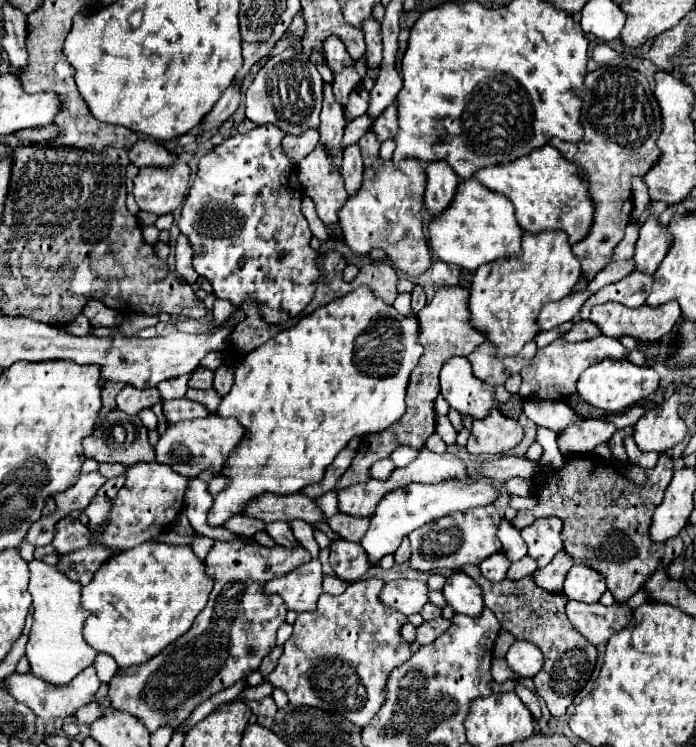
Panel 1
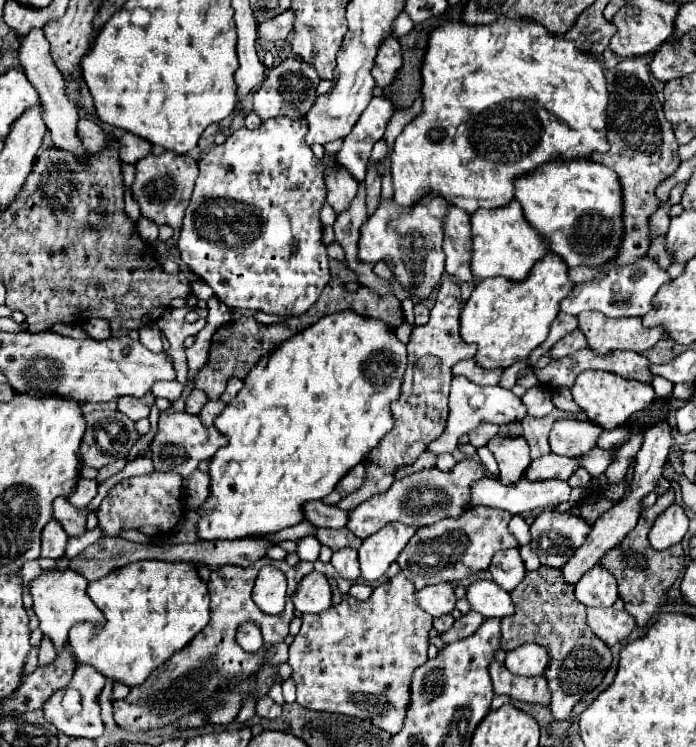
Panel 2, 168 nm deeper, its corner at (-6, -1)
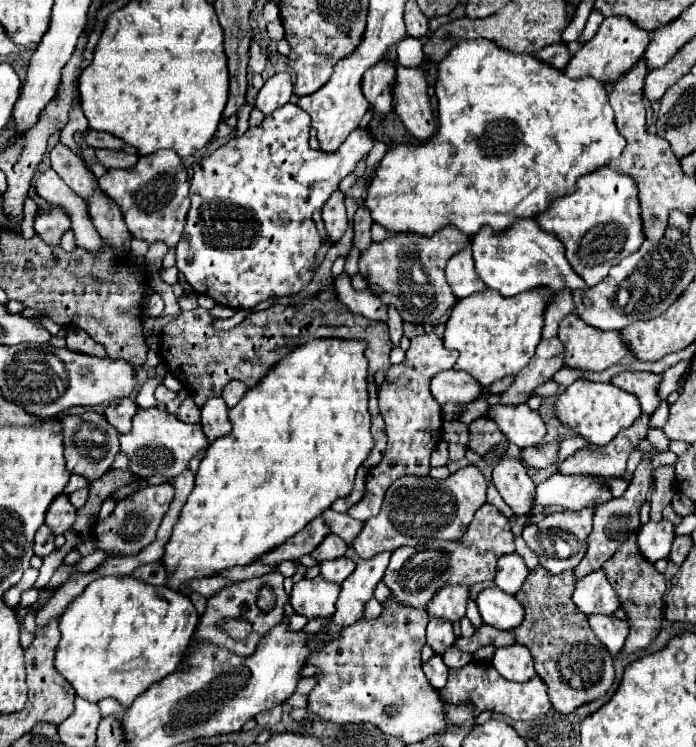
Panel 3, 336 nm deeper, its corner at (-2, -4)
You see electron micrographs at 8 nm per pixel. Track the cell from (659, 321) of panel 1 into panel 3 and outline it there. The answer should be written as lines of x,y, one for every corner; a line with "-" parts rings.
567,315
561,323
559,323
559,333
557,337
561,339
563,347
565,347
565,355
563,355
563,365
569,369
579,369
579,371
603,371
615,363
619,363
625,355
625,343
619,339
617,331
599,331
593,329
589,325
585,325
585,321
581,321
577,315

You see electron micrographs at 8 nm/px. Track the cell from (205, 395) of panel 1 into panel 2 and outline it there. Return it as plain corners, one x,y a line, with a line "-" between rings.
193,390
193,392
191,392
191,396
187,398
185,412
189,412
189,414
199,414
199,410
203,408
203,404
205,404
205,402
207,402
205,394
203,394
201,390

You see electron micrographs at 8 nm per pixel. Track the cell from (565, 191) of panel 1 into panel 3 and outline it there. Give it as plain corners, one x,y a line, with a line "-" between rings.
609,167
583,175
577,183
577,191
555,199
551,207
537,217
537,223
565,243
571,267
589,287
603,281
613,265
637,251
637,247
645,241
637,185
629,175
617,173

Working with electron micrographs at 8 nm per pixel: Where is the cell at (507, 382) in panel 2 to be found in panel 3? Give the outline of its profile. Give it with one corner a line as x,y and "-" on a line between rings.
483,395
483,397
476,399
472,401
471,403
467,404
467,409
459,417
459,421
461,423
465,423
465,425
469,425
471,421
474,421
475,419
478,419
479,417
483,416
484,413
488,409
487,400
489,398
489,395

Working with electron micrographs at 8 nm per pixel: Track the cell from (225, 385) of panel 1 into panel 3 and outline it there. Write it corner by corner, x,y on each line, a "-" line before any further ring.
231,381
227,387
225,387
225,391
223,391
223,399
225,399
225,403
229,405
229,407
233,407
233,405
237,405
239,401
241,401
241,397
247,393
247,385
245,383
241,383
241,381

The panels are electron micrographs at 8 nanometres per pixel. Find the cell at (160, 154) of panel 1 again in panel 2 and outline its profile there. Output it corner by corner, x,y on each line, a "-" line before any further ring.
123,134
119,138
119,150
121,150
121,160
127,164
137,164
139,158
145,158
151,154
151,144
145,142
141,136
135,134

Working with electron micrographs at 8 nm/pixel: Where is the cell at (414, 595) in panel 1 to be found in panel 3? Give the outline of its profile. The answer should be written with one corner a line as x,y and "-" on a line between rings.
445,585
445,589
441,589
429,603
427,613
449,621
461,621
461,617
465,617
467,601
469,601
467,585

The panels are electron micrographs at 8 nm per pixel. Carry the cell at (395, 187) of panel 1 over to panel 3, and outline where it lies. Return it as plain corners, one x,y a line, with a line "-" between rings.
445,227
431,239
417,237
415,233
391,235
383,243
373,243
361,253
359,273
369,283
373,295
399,311
403,323
435,325
447,309
457,303
457,297
445,279
445,265
449,257
453,257
457,249
465,249
465,245
469,245
469,237
455,227

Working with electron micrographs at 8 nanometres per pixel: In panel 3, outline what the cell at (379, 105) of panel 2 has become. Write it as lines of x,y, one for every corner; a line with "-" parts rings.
289,103
267,115
261,125
249,127
241,137
233,137
195,165
191,209
183,237
175,249
177,269
195,293
207,295
225,307
253,309
271,297
293,297
311,281
315,251
321,247
321,237
311,215
337,191
339,181
355,169
355,163
371,151
373,139
367,131
357,129
335,153
321,153
309,147
309,129
309,115
299,105

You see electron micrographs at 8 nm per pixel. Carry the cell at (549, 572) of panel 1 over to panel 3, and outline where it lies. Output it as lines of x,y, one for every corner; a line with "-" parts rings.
645,455
643,463
639,463
637,471
635,471
635,477
631,479
627,491
623,497
619,499
611,499
609,503
603,503
595,509
595,517
593,517
593,531
587,539
589,547
587,547
587,555
583,557
583,561
579,563
579,567
575,569
575,577
581,579
585,575
589,575
591,571
597,571
603,567
603,563
613,557
613,553
619,549
619,545
631,535
631,531
637,531
639,529
639,509
641,505
645,503
645,495
649,491
653,483
653,477
651,477
651,465
649,465
649,455

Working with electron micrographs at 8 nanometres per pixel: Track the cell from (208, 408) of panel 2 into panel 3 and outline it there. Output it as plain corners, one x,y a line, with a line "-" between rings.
213,397
205,403
201,409
201,427
209,441
215,441
217,437
229,435
231,421
229,421
229,407
221,397

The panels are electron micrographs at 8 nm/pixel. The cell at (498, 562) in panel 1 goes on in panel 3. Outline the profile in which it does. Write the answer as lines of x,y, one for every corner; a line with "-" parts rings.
517,553
499,557
495,583
497,583
497,587
501,591
505,591
509,595
515,595
521,589
523,581
527,579
527,575
529,575
529,569
527,569
525,561

